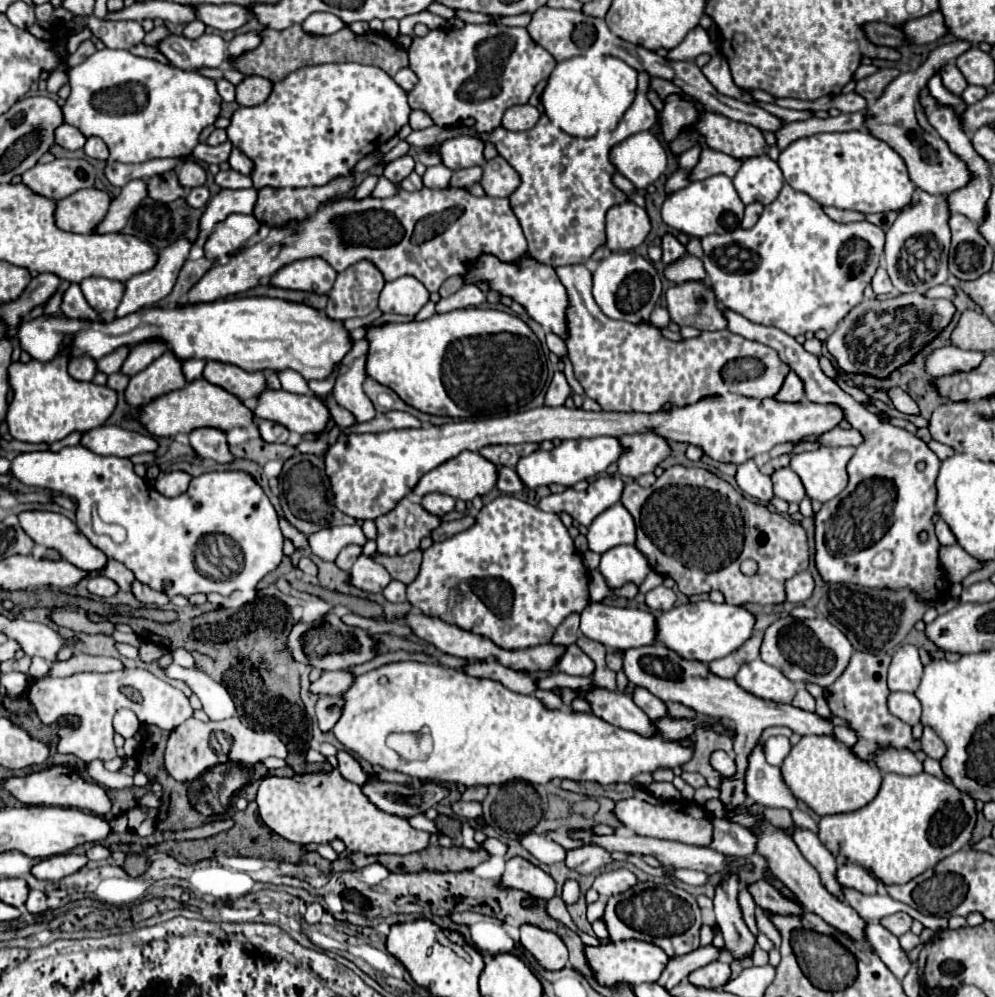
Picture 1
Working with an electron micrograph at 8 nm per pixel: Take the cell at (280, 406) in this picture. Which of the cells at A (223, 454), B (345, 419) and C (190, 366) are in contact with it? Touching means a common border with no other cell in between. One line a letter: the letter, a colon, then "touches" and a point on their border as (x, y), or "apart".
A: apart
B: touches (326, 407)
C: apart

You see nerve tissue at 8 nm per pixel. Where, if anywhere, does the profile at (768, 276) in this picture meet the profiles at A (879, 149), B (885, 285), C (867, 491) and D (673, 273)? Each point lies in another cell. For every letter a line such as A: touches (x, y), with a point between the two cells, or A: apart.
A: touches (803, 192)
B: touches (873, 276)
C: touches (757, 322)
D: touches (704, 268)

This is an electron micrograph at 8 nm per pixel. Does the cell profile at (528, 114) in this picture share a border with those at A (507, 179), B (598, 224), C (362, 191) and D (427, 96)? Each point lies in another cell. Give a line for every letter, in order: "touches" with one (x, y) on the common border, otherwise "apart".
A: apart
B: touches (521, 130)
C: apart
D: touches (509, 108)

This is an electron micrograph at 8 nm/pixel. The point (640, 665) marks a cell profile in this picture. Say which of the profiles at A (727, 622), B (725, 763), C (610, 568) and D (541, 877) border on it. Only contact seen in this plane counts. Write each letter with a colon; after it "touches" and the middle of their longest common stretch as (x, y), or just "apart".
A: touches (680, 655)
B: touches (734, 769)
C: apart
D: apart

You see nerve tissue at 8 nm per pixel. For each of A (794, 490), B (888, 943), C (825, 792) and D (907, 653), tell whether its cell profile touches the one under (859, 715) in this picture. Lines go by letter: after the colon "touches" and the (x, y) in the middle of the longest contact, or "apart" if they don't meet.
A: apart
B: apart
C: touches (858, 755)
D: touches (887, 674)

